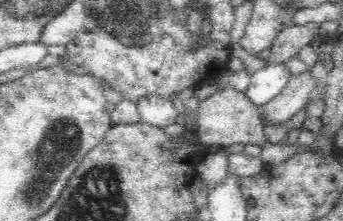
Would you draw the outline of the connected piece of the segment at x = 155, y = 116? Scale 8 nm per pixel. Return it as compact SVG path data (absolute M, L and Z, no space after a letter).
M158 95L142 97L139 106L139 121L141 123L157 126L161 129L174 122L181 122L181 114L174 108L171 101Z

